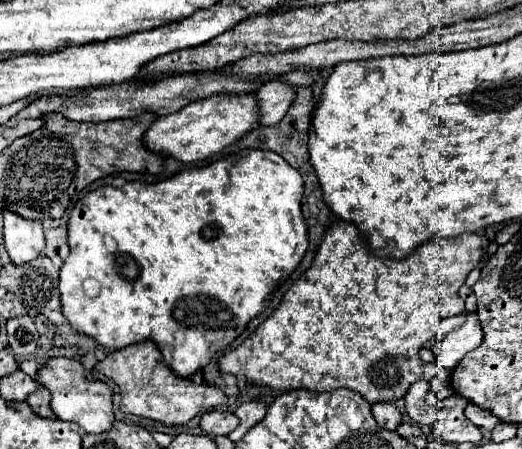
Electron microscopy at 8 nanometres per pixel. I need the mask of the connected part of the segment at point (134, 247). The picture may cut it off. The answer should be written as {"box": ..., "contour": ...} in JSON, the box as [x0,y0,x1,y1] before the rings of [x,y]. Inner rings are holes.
{"box":[59,149,309,377],"contour":[[[249,149],[243,155],[228,155],[205,165],[205,167],[185,169],[185,171],[181,171],[161,183],[155,183],[155,185],[131,181],[131,183],[125,183],[123,187],[111,187],[111,185],[99,187],[99,189],[87,193],[83,199],[79,199],[75,209],[71,211],[71,227],[69,227],[71,253],[63,261],[61,279],[59,279],[63,315],[67,317],[67,321],[71,323],[71,327],[75,331],[93,337],[97,343],[101,343],[103,347],[107,347],[111,351],[151,339],[157,343],[159,351],[163,353],[165,365],[175,375],[189,377],[195,371],[203,369],[217,351],[225,349],[229,343],[233,343],[245,331],[247,323],[267,307],[267,299],[269,299],[271,291],[279,283],[283,283],[295,271],[295,267],[301,263],[301,259],[307,251],[307,245],[309,245],[307,225],[301,215],[301,197],[303,197],[301,173],[297,169],[293,169],[281,155],[277,155],[273,151],[261,151],[261,149]],[[89,277],[93,277],[101,283],[101,295],[95,299],[89,299],[81,289],[81,283]]]}

